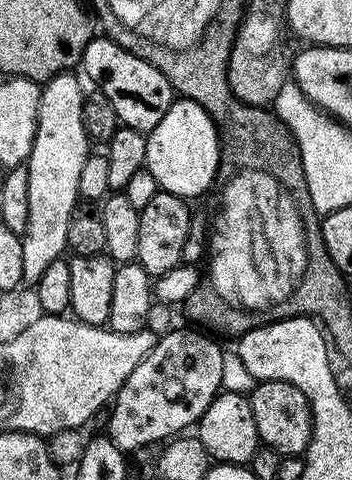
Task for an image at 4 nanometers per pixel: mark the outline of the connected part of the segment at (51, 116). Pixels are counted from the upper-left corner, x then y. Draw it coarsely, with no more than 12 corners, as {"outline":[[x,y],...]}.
{"outline":[[45,81],[28,172],[22,275],[68,248],[88,155],[84,91]]}

